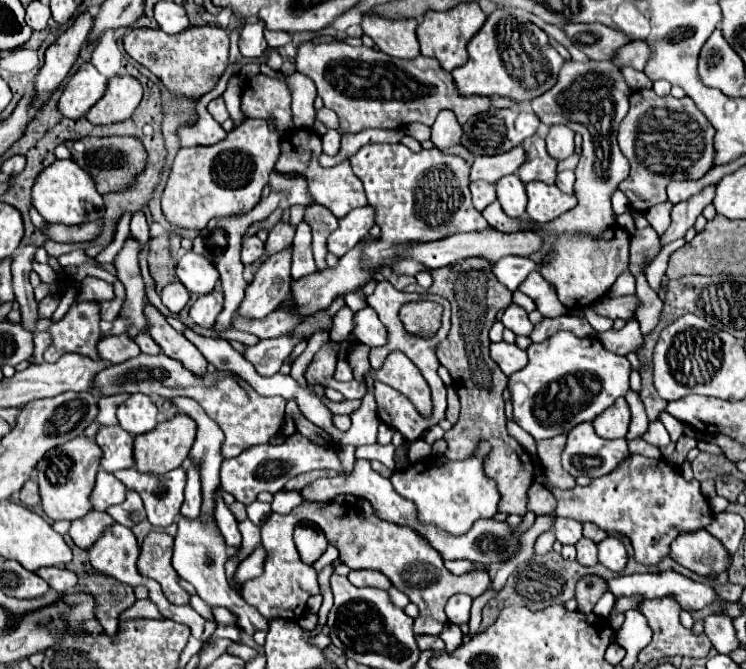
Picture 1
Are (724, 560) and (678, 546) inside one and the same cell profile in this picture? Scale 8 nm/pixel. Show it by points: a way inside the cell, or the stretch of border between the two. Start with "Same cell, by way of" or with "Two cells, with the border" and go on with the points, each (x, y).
Same cell, by way of (702, 551)

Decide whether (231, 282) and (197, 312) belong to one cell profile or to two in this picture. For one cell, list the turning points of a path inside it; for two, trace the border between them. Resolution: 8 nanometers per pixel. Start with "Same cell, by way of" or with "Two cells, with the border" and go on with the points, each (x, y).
Two cells, with the border (212, 329), (212, 326), (216, 323), (216, 318), (218, 317), (218, 314), (220, 314), (220, 312), (222, 312), (223, 310), (222, 292)

